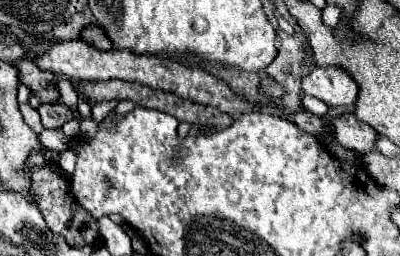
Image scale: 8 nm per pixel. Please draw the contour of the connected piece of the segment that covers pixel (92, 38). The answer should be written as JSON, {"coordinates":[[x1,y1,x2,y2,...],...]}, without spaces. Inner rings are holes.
{"coordinates":[[88,24,80,30,80,38,86,40,88,44,92,44,98,50,112,50,112,42,108,42,108,38,104,36,104,32,100,30,100,26,96,24]]}

